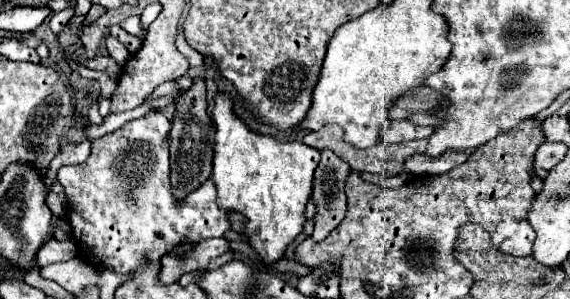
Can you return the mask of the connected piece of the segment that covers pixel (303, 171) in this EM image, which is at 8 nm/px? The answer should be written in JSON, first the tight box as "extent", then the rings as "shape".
{"extent":[213,91,319,263],"shape":[[[225,91],[215,95],[213,107],[213,123],[217,127],[215,133],[215,157],[213,157],[213,181],[217,185],[217,205],[221,209],[239,211],[247,217],[247,231],[249,245],[259,253],[263,263],[273,263],[281,259],[285,247],[303,231],[303,211],[311,195],[313,185],[313,171],[319,163],[319,151],[301,143],[301,141],[279,141],[273,135],[253,131],[233,109],[233,101]]]}

